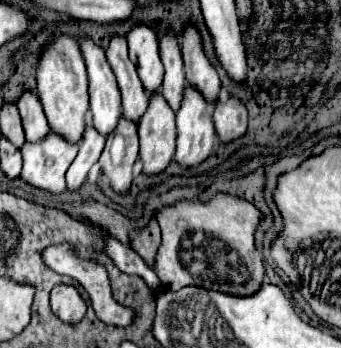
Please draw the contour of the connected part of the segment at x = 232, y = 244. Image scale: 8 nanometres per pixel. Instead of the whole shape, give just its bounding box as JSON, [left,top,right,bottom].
[154,192,264,296]

